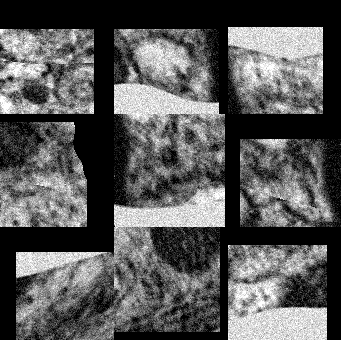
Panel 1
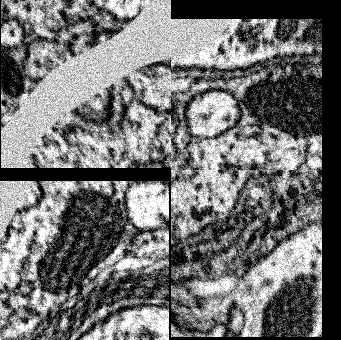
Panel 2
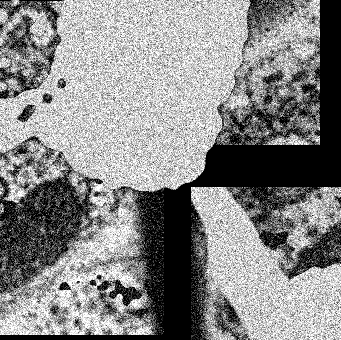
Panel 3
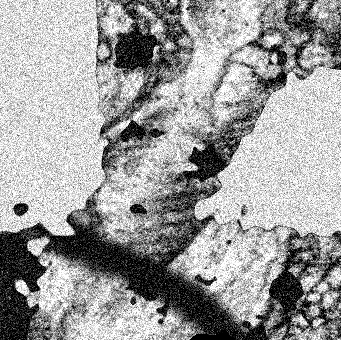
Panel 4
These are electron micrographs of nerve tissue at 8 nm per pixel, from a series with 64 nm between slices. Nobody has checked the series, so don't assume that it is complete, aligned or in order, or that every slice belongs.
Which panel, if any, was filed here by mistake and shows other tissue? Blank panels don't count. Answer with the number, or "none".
4

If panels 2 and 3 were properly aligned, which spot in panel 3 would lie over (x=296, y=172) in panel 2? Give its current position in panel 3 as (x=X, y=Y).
(x=273, y=87)

